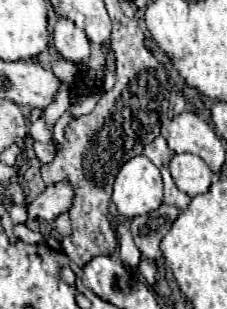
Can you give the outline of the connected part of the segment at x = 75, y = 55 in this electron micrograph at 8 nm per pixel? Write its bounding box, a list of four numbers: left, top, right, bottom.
[54,18,90,64]

